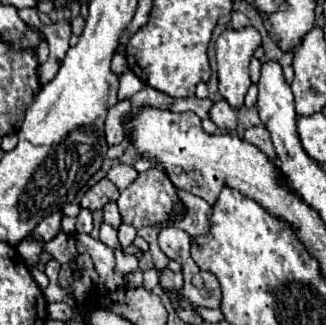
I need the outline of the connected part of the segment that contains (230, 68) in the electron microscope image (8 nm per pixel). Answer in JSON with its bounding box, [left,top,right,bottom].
[215,26,261,108]

